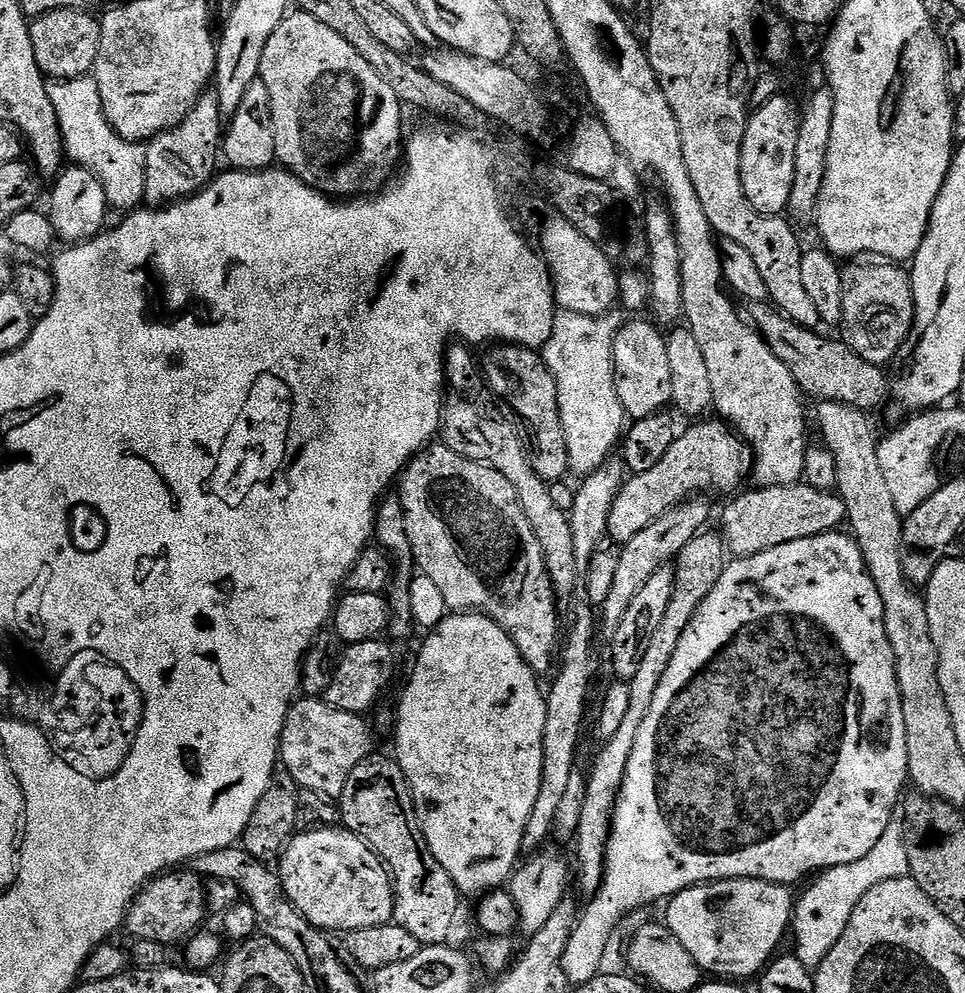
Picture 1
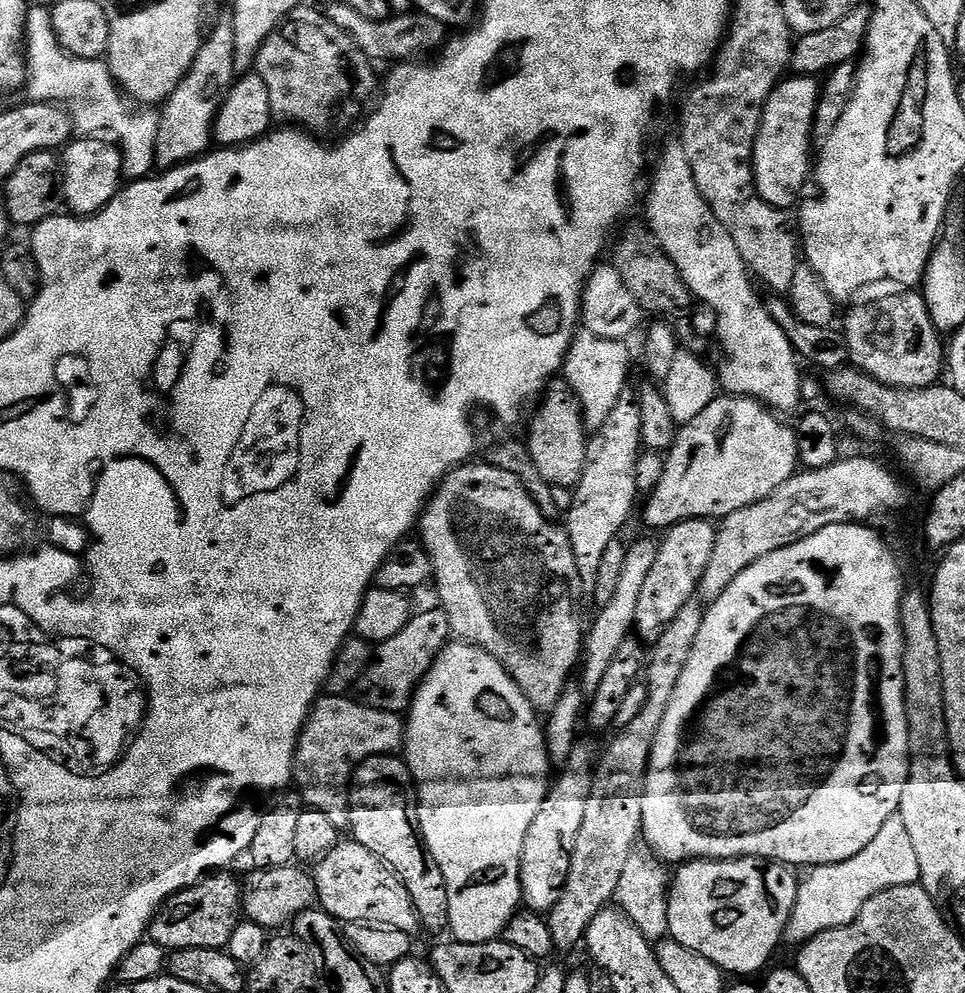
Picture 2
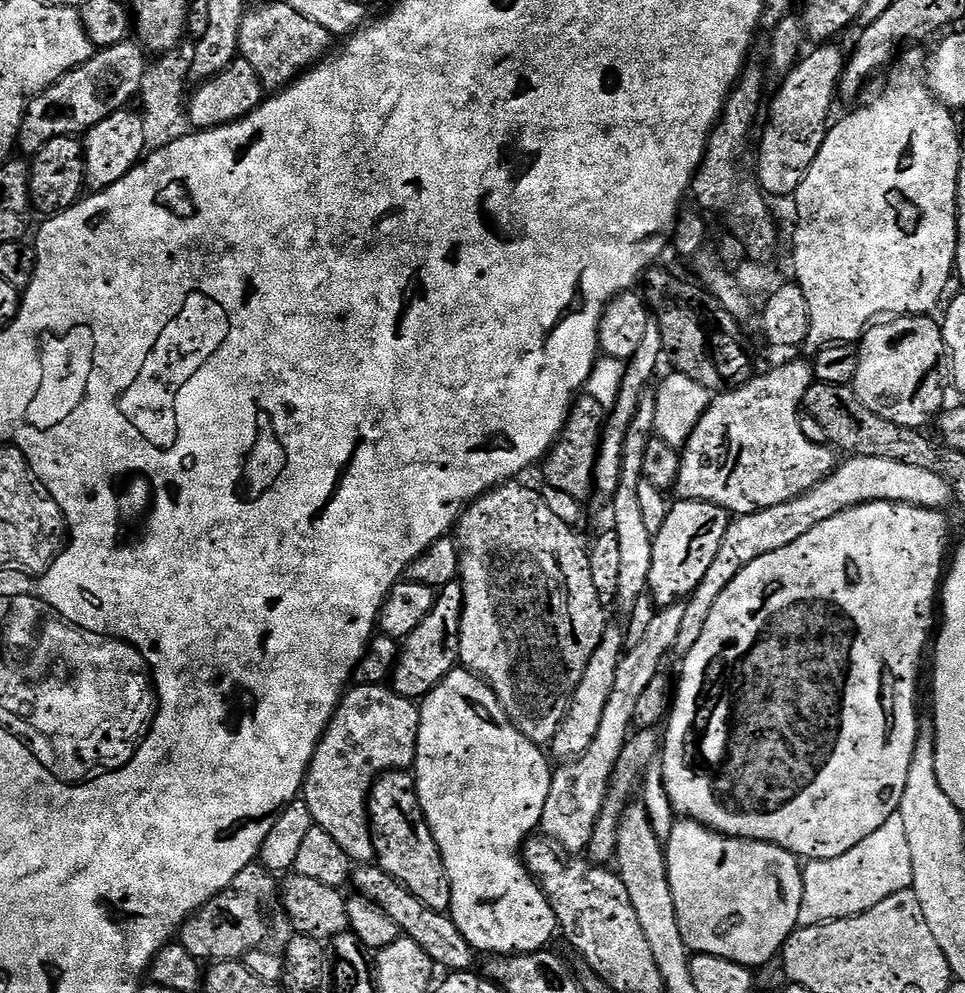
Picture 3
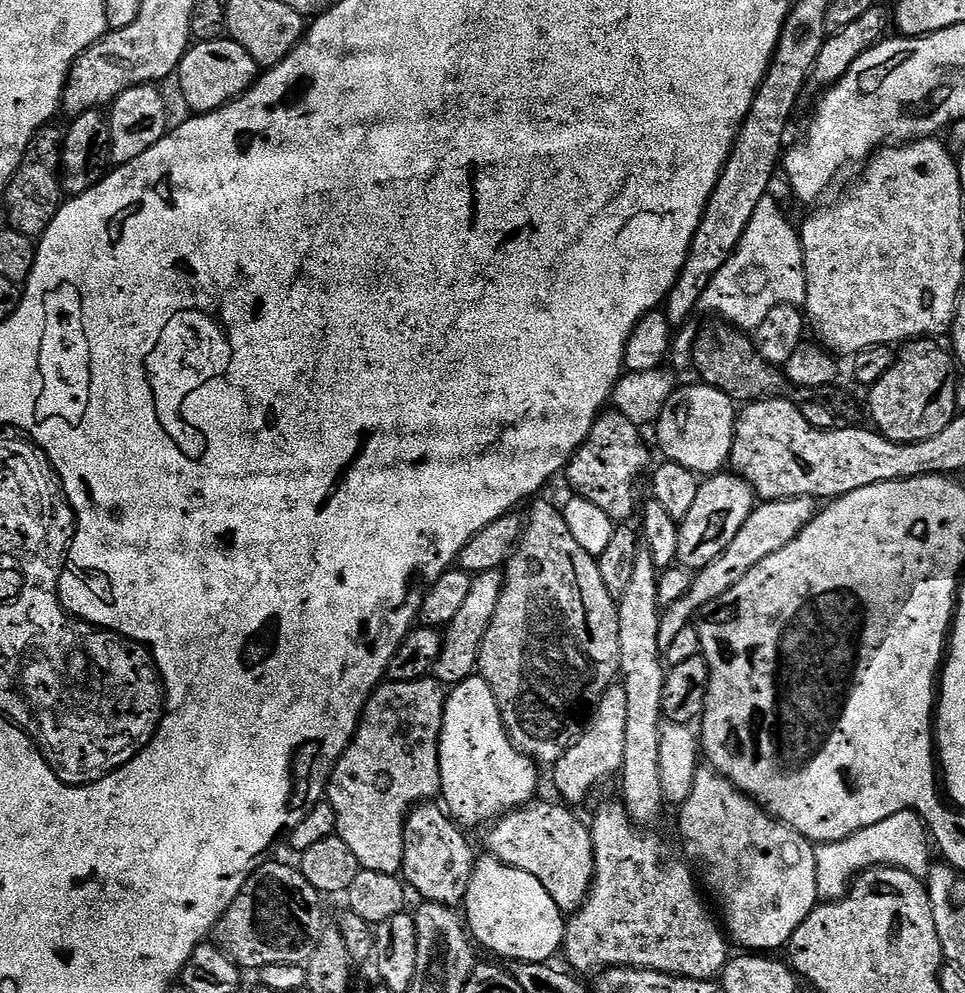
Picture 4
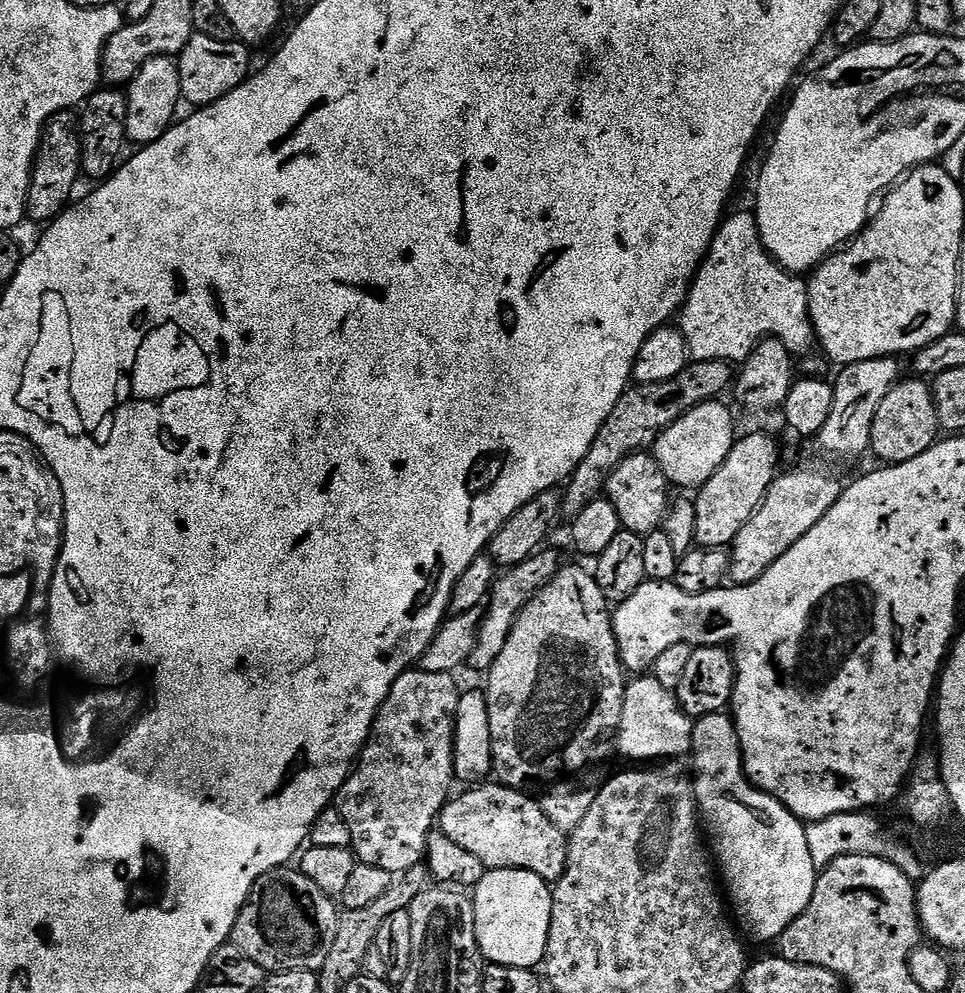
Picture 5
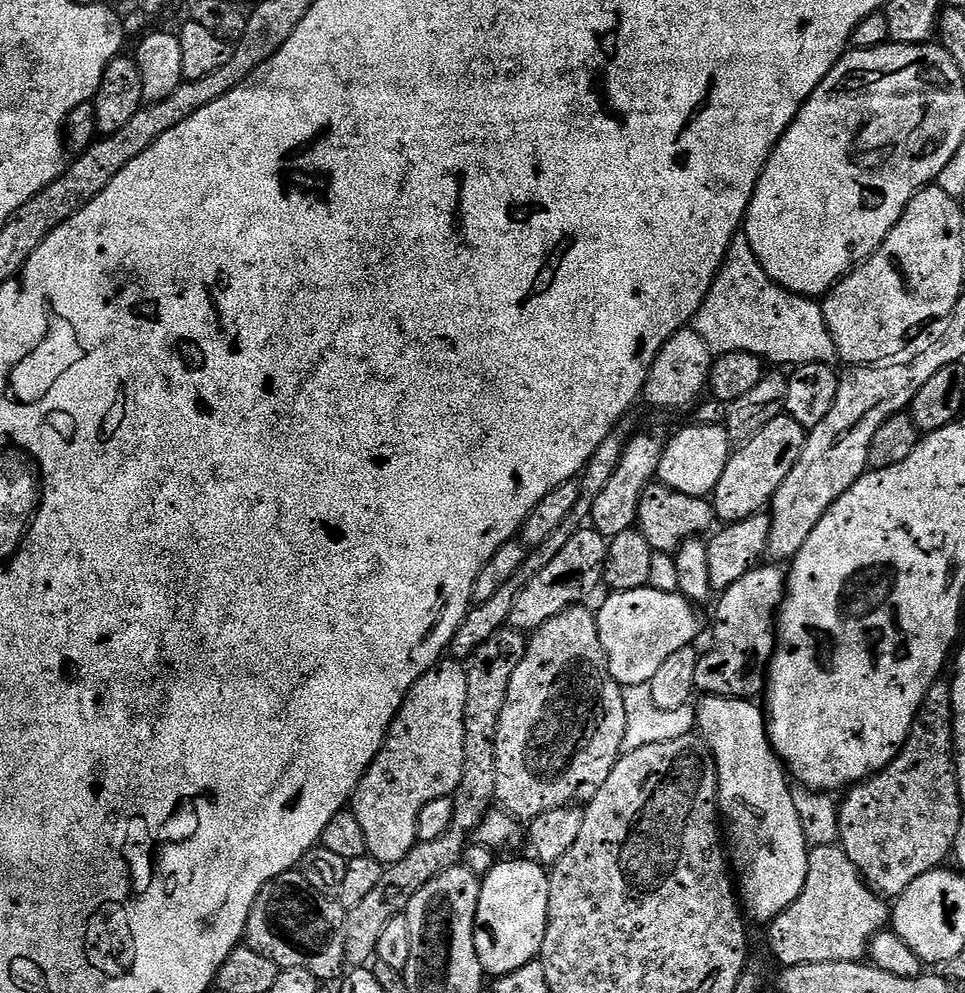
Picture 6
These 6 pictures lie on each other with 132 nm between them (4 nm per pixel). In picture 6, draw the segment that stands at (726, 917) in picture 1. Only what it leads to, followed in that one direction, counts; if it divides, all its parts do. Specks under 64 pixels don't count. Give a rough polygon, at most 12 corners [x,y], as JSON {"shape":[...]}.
{"shape":[[704,696],[738,900],[771,922],[810,845],[761,705]]}

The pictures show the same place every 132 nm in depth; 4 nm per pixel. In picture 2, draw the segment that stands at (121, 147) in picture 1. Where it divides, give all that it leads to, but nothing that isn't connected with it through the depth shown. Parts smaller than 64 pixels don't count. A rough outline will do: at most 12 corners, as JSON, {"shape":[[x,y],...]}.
{"shape":[[49,9],[24,23],[27,91],[74,108],[81,137],[113,132],[123,175],[156,168],[156,129],[136,128],[103,59],[58,42]]}

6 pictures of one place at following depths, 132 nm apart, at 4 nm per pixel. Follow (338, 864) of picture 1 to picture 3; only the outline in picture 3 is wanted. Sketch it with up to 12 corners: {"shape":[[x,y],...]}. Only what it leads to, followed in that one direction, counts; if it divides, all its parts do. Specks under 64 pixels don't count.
{"shape":[[379,866],[354,884],[398,922],[433,965],[473,967],[474,949],[451,915],[428,909]]}

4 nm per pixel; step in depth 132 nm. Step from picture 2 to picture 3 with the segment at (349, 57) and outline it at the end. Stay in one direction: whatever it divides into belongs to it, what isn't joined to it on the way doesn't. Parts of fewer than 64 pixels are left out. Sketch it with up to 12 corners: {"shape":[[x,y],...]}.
{"shape":[[285,2],[247,13],[239,55],[288,87],[334,37]]}

